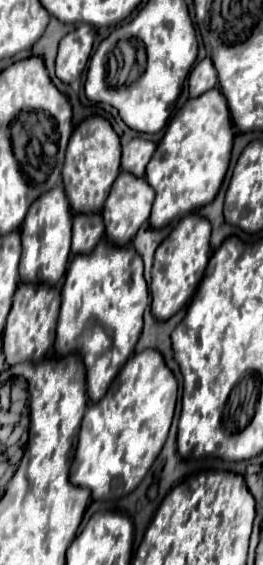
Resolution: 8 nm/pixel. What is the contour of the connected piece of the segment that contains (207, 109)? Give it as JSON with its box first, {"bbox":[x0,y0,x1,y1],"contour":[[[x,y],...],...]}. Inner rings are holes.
{"bbox":[146,90,232,228],"contour":[[[208,90],[198,98],[190,98],[170,120],[162,142],[158,144],[148,170],[146,182],[154,188],[156,200],[150,214],[152,228],[164,228],[182,216],[188,216],[210,204],[228,172],[232,154],[232,120],[226,98],[220,90]]]}

